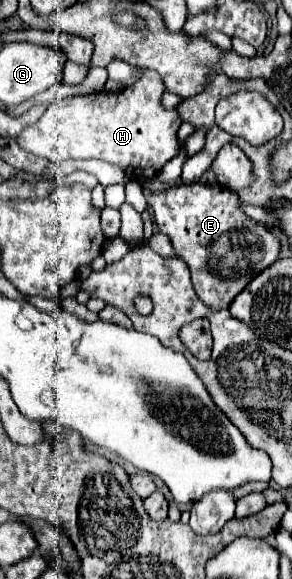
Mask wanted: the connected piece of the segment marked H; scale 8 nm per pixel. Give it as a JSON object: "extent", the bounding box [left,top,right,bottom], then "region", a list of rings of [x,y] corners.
{"extent":[17,71,181,179],"region":[[[145,71],[133,87],[127,87],[119,93],[101,91],[87,97],[67,97],[53,101],[37,123],[23,129],[23,133],[17,137],[17,143],[21,149],[45,157],[51,163],[59,163],[65,159],[101,159],[127,171],[131,179],[151,179],[165,167],[167,161],[175,157],[175,151],[179,151],[177,129],[181,125],[181,117],[177,111],[167,111],[161,105],[159,99],[163,97],[163,93],[165,85],[159,73]]]}

